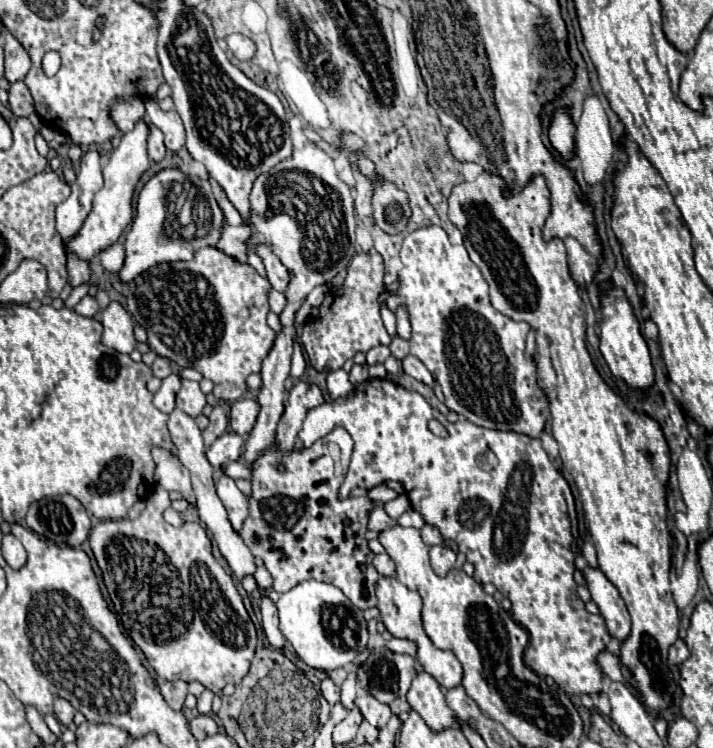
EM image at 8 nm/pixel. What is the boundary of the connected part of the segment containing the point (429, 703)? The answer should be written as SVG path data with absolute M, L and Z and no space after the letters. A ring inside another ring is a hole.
M426 672L414 678L412 688L408 692L408 704L422 716L422 720L432 732L442 732L448 728L462 730L458 716L448 708L444 700L440 684Z

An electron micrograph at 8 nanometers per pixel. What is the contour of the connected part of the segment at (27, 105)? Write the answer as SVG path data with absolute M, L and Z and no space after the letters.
M14 82L8 90L8 104L14 116L32 116L36 114L34 100L24 82Z

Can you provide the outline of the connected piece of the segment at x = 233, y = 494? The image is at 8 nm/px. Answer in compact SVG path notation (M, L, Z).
M222 476L218 480L216 492L218 492L222 504L228 510L228 518L232 520L232 526L236 530L240 530L242 528L242 522L248 516L248 498L238 490L236 482L232 478L228 478L228 476Z

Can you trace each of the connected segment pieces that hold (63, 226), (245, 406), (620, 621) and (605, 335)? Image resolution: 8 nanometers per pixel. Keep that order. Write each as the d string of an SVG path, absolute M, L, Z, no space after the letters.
M90 150L82 156L82 166L76 182L72 184L72 194L56 208L56 228L64 240L72 238L80 230L80 224L86 220L92 208L92 198L100 188L102 188L100 154L96 150Z
M240 398L230 408L230 426L236 434L250 434L260 412L260 404L254 398Z
M586 566L582 574L586 578L586 586L592 594L592 600L598 604L600 614L606 620L608 632L618 640L624 640L630 632L630 616L618 588L604 576L600 568Z
M614 286L610 290L610 294L604 296L602 312L606 314L606 320L600 322L600 352L606 360L606 364L610 366L614 378L624 380L630 388L638 390L638 394L644 396L644 392L654 384L654 368L650 362L648 346L640 334L638 320L634 318L632 306L620 288Z

